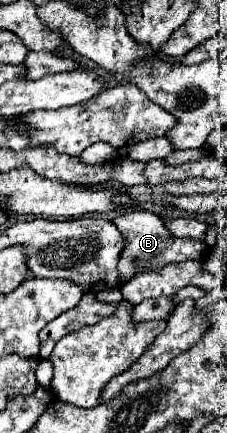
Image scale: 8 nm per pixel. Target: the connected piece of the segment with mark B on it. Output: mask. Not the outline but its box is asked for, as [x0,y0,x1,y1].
[113,210,207,284]

